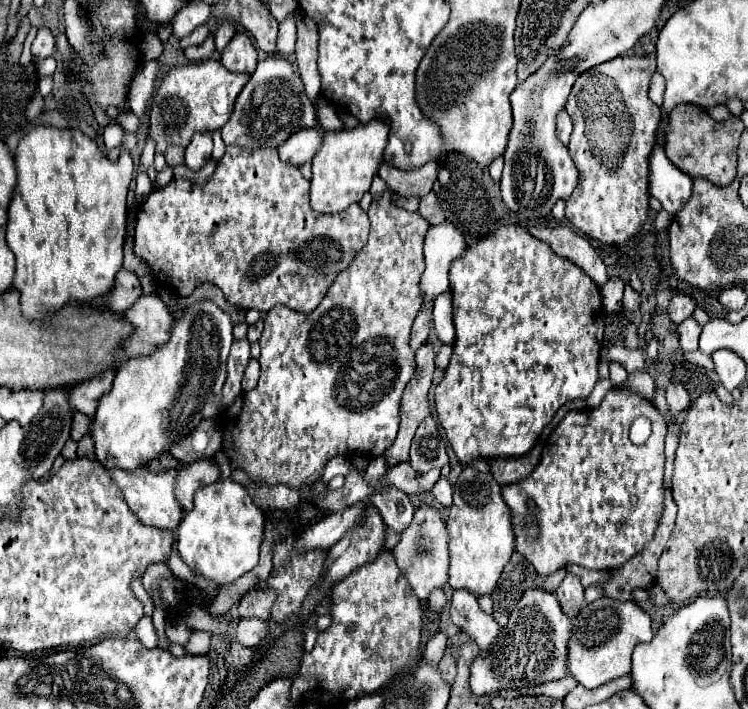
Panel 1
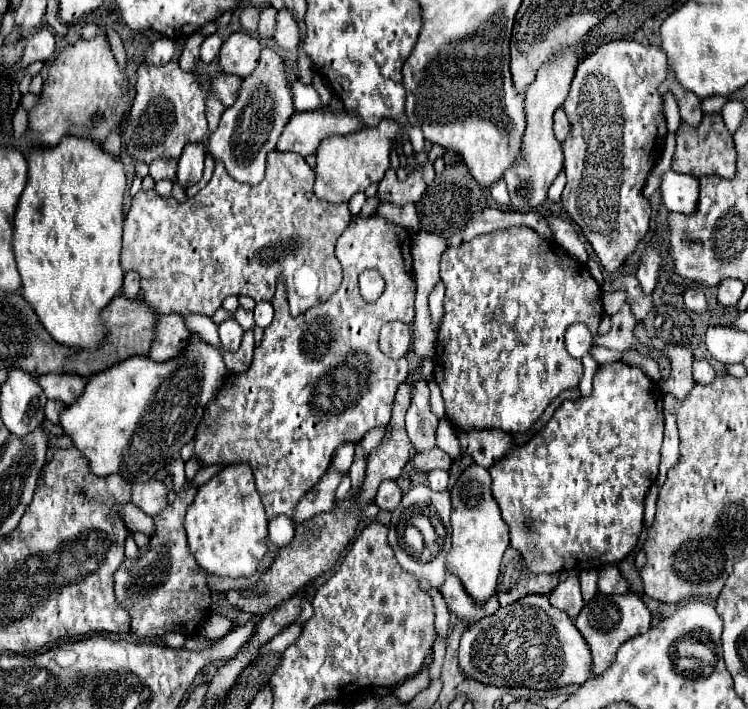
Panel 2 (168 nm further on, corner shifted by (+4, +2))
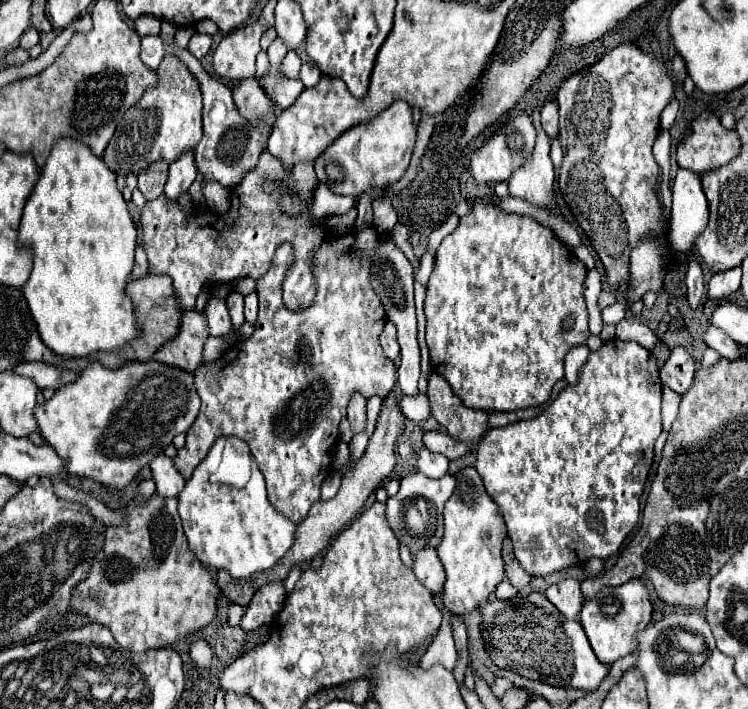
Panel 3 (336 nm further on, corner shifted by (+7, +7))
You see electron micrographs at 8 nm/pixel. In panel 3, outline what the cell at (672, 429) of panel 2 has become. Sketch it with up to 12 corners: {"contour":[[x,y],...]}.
{"contour":[[664,387],[662,427],[664,433],[676,419],[680,397]]}

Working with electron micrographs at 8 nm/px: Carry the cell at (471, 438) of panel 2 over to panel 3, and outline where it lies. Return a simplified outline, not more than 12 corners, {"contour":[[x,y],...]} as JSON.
{"contour":[[436,373],[428,379],[432,417],[456,441],[476,445],[488,413],[468,409]]}

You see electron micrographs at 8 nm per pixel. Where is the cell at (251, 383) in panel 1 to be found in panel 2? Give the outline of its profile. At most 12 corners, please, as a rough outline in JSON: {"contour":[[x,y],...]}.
{"contour":[[253,328],[237,352],[223,350],[229,372],[245,372],[253,358]]}

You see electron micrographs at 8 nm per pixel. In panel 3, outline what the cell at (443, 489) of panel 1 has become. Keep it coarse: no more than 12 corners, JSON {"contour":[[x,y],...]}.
{"contour":[[426,447],[416,453],[418,469],[440,479],[448,473],[448,459]]}

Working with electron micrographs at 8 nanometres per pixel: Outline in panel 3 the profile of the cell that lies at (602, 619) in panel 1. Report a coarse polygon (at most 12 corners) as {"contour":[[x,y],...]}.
{"contour":[[640,579],[604,587],[578,619],[604,665],[652,619]]}

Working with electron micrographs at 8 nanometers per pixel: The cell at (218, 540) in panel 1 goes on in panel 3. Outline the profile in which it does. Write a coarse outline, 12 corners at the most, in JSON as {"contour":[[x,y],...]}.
{"contour":[[220,437],[178,495],[194,557],[266,571],[296,523],[242,439]]}

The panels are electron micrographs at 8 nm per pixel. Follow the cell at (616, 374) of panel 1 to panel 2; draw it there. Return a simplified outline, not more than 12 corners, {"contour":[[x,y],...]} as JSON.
{"contour":[[591,346],[589,354],[597,364],[621,360],[621,352]]}

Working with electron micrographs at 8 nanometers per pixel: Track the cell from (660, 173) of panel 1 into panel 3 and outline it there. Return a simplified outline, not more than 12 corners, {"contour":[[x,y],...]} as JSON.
{"contour":[[678,169],[670,249],[690,251],[708,223],[700,175]]}

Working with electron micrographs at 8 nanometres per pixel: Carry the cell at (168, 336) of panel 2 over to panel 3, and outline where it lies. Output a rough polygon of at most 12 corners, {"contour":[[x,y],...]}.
{"contour":[[184,311],[174,341],[154,361],[194,371],[208,339],[206,317]]}

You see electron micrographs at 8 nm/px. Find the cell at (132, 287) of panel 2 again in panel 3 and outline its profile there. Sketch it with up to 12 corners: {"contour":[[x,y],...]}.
{"contour":[[136,247],[136,261],[130,277],[148,275],[148,259],[144,249]]}

